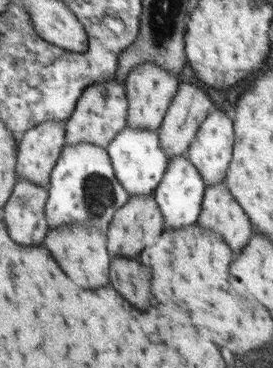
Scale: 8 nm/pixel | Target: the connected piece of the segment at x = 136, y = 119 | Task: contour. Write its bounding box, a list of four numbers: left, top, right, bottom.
[124,61,179,132]

